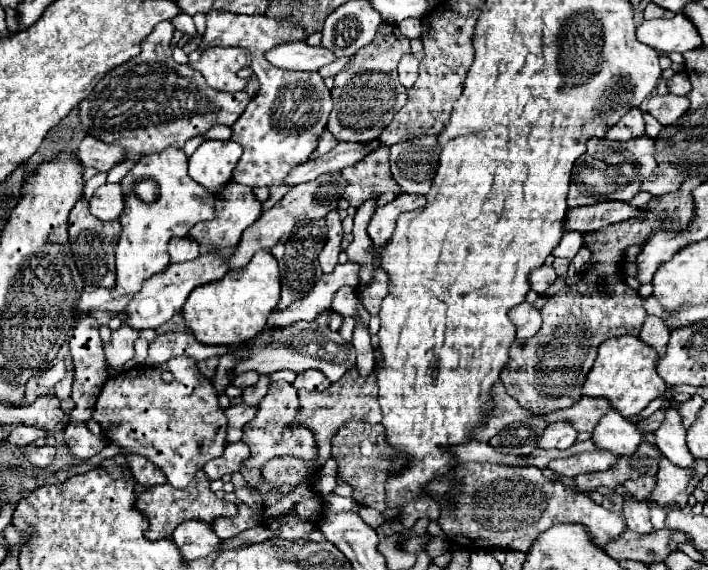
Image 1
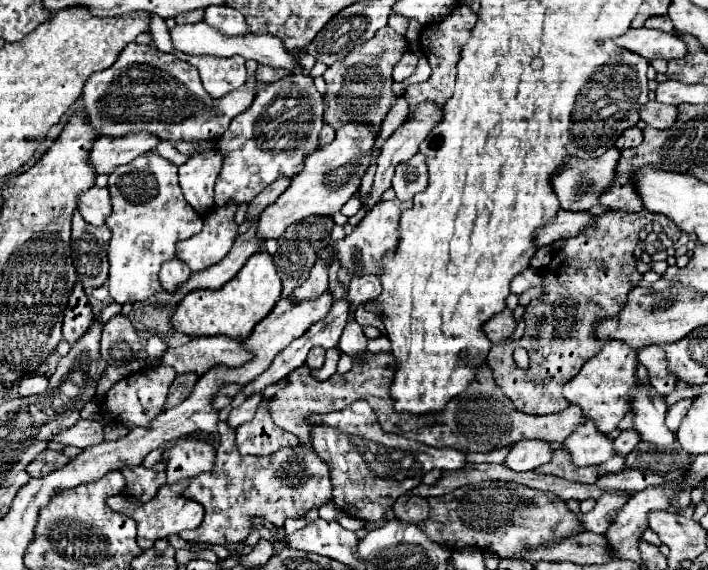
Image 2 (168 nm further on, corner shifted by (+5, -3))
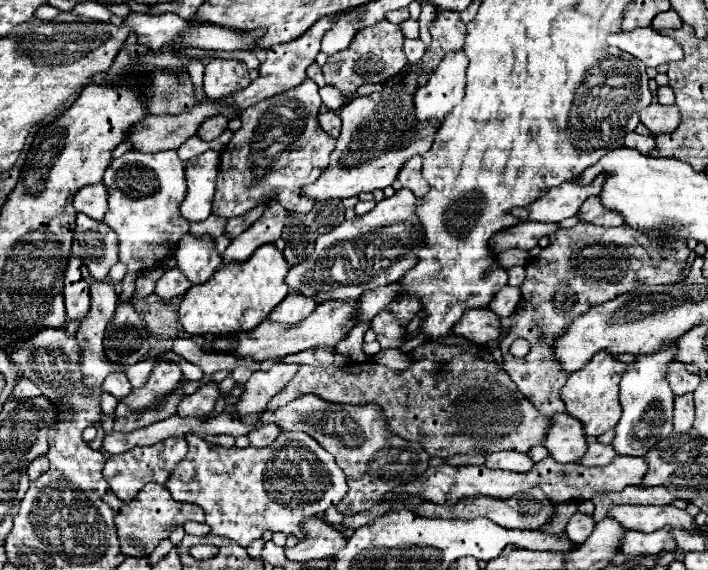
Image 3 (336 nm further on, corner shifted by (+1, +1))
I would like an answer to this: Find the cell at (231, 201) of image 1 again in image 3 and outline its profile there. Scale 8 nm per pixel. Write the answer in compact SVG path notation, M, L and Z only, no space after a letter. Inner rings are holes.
M192 234L182 236L176 246L178 270L186 274L192 284L204 284L210 276L222 266L222 258L218 256L212 238L194 238Z

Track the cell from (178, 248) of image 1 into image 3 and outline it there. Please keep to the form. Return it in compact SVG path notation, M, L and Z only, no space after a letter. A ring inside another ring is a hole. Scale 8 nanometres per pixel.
M170 268L170 270L166 270L164 276L156 282L154 294L156 294L160 300L170 302L170 300L174 300L174 298L184 296L190 286L192 286L192 284L186 280L186 276L184 276L178 268Z

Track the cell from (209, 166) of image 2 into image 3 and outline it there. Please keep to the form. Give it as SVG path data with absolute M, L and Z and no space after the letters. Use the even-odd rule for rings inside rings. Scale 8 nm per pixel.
M206 150L186 166L188 192L182 202L182 216L188 222L202 222L210 216L218 174L218 152Z

